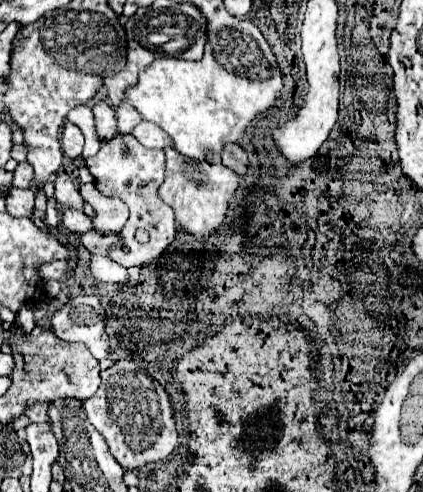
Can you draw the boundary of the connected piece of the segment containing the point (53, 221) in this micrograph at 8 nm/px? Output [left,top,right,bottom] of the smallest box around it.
[45,199,61,229]

